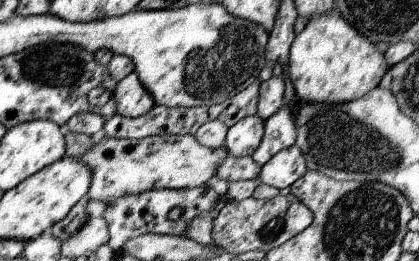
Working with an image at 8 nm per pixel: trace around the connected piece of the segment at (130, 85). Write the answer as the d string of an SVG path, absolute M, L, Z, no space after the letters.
M135 71L117 84L113 96L117 105L116 113L124 117L143 116L155 106L152 95L142 85Z

